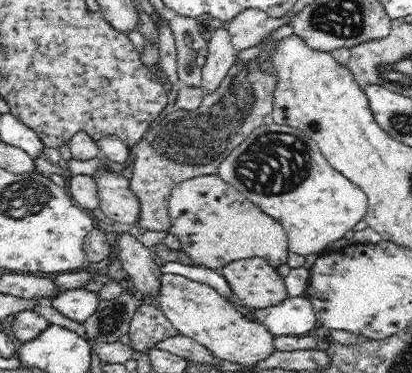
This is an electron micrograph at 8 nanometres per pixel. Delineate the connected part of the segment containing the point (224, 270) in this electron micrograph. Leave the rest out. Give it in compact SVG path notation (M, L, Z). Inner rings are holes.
M260 257L232 261L220 268L218 272L226 279L230 292L236 301L240 301L247 308L265 309L281 303L288 296L284 278Z

